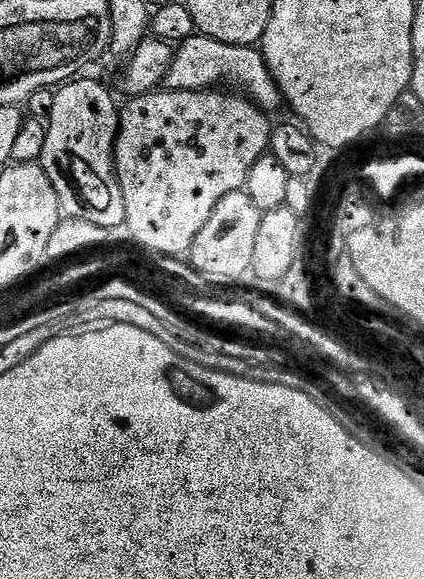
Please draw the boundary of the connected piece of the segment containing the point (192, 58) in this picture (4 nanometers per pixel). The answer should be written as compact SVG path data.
M195 33L175 47L172 63L166 72L162 86L166 90L210 90L219 82L233 82L241 95L247 96L265 112L273 112L282 106L282 95L263 53L256 46L222 44L202 33Z

